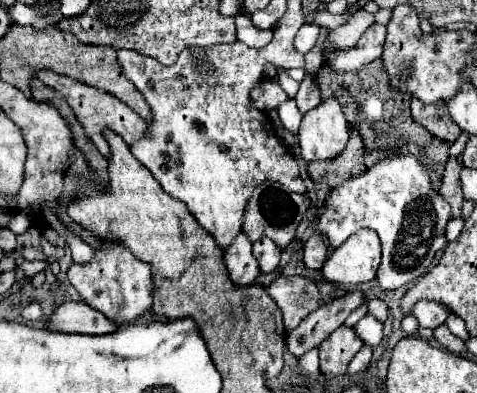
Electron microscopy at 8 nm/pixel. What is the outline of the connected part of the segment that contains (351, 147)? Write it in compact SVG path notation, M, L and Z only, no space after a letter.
M350 131L350 141L342 155L330 161L314 161L308 165L308 175L312 181L324 181L328 189L336 189L346 181L346 177L354 177L354 173L362 173L364 167L364 145L356 131Z

